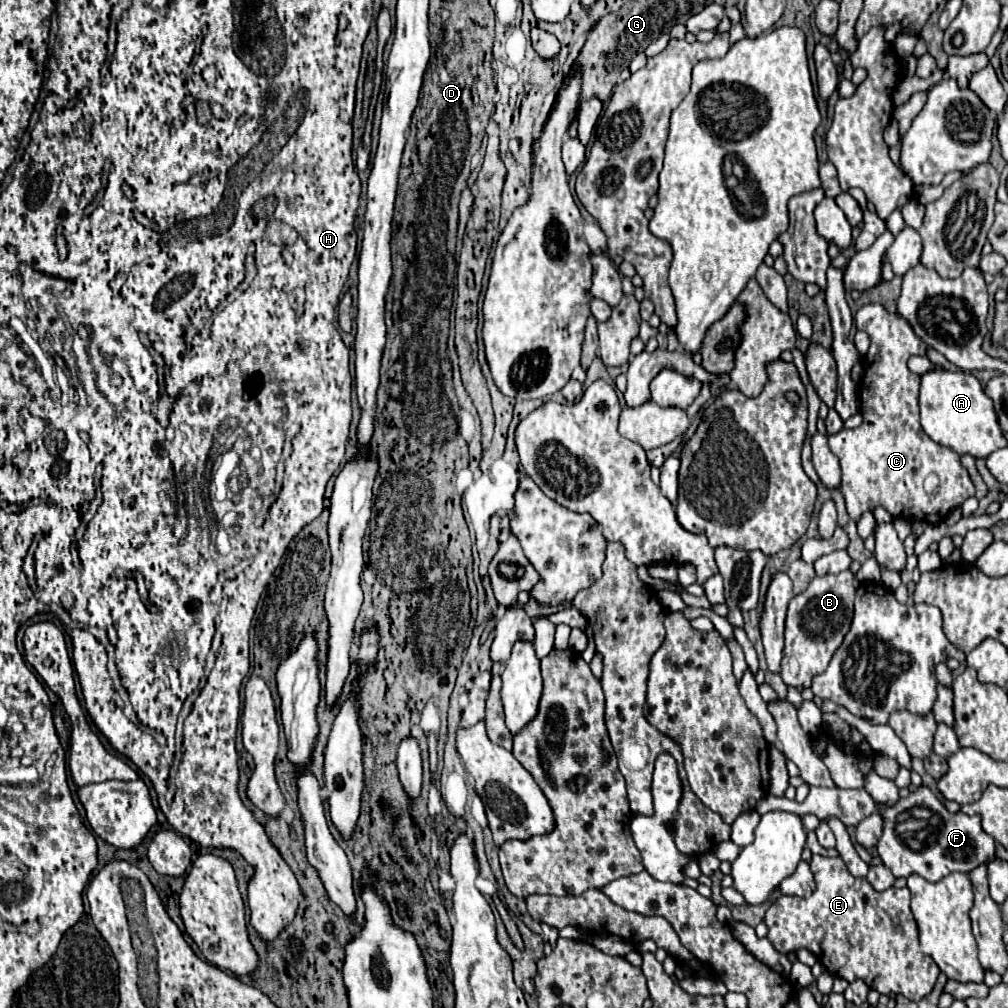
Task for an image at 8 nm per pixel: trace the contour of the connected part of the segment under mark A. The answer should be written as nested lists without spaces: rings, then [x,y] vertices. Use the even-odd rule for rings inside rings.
[[[941,370],[941,372],[927,372],[921,376],[921,394],[919,394],[919,406],[921,406],[921,426],[925,434],[935,440],[941,446],[947,446],[955,450],[959,456],[973,456],[973,458],[987,458],[991,452],[1005,448],[1007,440],[1003,436],[1003,430],[999,426],[993,400],[983,392],[979,380],[971,376],[969,372],[951,372],[951,370]]]

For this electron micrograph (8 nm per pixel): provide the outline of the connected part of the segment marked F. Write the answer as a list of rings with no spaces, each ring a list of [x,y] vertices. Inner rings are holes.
[[[921,786],[909,798],[901,798],[895,806],[883,808],[877,806],[879,814],[885,820],[883,836],[877,844],[883,864],[899,878],[909,874],[919,874],[927,882],[939,882],[951,872],[971,872],[973,868],[987,864],[995,858],[995,840],[981,828],[981,816],[967,816],[963,812],[951,814],[937,800],[937,796]],[[913,808],[925,808],[927,818],[913,818]]]

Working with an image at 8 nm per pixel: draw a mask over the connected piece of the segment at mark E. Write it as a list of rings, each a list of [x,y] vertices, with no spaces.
[[[813,856],[811,860],[811,872],[817,882],[817,890],[809,898],[797,898],[797,896],[779,896],[775,904],[767,910],[765,922],[769,926],[769,942],[773,948],[781,954],[795,952],[795,950],[809,950],[817,962],[831,974],[845,978],[847,982],[853,982],[861,978],[869,988],[881,992],[881,994],[903,994],[909,1000],[921,1000],[931,990],[939,976],[937,964],[921,954],[919,942],[917,942],[917,924],[913,922],[913,914],[909,910],[909,890],[907,888],[889,888],[885,892],[873,890],[873,886],[867,882],[867,878],[857,878],[847,872],[845,862],[835,856]]]

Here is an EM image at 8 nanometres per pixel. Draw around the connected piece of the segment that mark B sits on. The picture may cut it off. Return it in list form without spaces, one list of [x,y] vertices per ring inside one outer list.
[[[851,570],[827,576],[815,576],[809,588],[797,594],[789,602],[785,624],[785,658],[781,662],[781,678],[787,686],[803,688],[811,686],[811,680],[825,672],[835,650],[841,646],[853,620],[853,600],[859,582]]]

